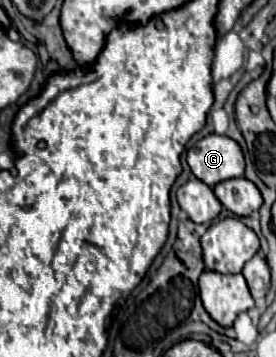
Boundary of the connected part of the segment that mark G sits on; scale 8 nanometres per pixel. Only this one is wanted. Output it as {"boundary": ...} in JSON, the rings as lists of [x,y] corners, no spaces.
{"boundary":[[[209,134],[187,152],[187,164],[195,178],[215,186],[229,178],[243,176],[245,162],[239,144],[227,136]]]}

